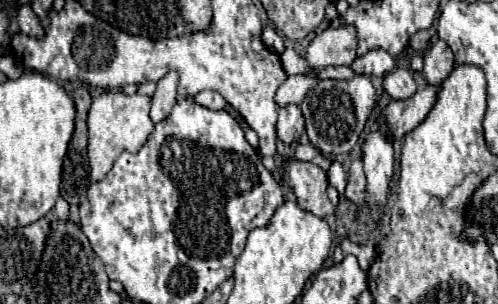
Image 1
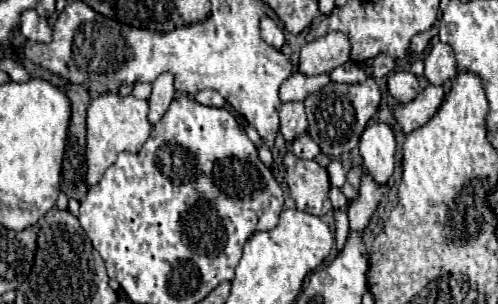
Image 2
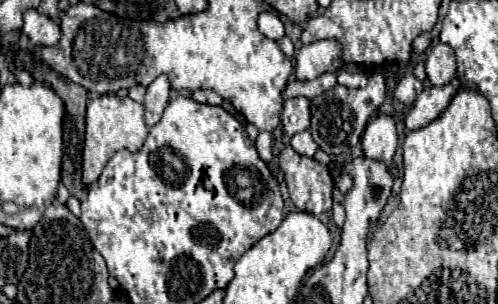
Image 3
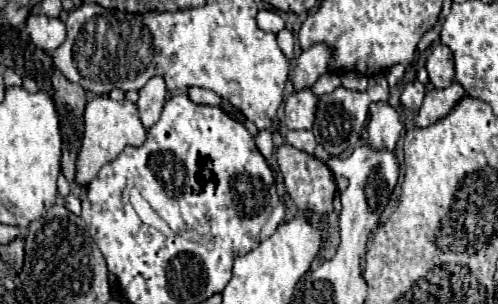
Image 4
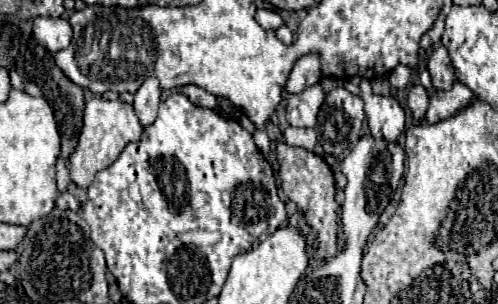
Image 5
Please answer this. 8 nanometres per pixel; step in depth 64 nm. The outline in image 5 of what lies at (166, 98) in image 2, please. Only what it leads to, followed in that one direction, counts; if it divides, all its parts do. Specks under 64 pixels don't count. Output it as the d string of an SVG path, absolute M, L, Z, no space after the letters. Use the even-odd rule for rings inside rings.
M156 78L144 80L144 84L134 94L134 110L136 110L136 116L140 118L142 126L148 126L156 120L160 102L162 102L160 80L156 80Z

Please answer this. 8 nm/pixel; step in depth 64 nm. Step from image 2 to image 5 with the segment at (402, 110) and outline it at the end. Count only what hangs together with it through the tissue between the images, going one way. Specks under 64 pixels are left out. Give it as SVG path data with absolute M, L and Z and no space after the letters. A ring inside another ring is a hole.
M454 82L452 90L440 90L430 96L430 104L428 104L424 122L436 124L440 120L446 120L458 110L462 110L464 106L468 106L472 100L474 100L474 94L470 92L470 88L464 86L462 82Z

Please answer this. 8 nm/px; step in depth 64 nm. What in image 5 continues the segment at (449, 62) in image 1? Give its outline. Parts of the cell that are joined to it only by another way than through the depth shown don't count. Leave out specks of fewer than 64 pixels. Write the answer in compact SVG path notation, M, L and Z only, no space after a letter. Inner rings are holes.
M444 46L436 48L428 60L428 72L432 76L432 84L436 90L448 90L454 84L454 68Z

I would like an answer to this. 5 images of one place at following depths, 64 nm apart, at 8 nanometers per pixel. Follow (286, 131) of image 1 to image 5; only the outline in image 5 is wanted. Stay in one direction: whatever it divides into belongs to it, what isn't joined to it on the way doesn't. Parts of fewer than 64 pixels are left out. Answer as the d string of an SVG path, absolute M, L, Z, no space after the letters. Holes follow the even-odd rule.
M320 84L310 86L300 94L292 94L288 98L288 106L286 106L288 124L296 126L296 128L314 126L322 102L324 102L324 92L322 92Z

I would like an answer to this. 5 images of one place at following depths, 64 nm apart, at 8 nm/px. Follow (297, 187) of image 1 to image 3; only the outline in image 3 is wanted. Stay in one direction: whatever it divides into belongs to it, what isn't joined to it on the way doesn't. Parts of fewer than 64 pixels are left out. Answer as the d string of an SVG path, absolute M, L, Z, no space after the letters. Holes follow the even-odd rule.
M290 146L280 152L280 168L284 172L290 200L302 212L322 214L332 210L332 176L328 166L296 154Z

